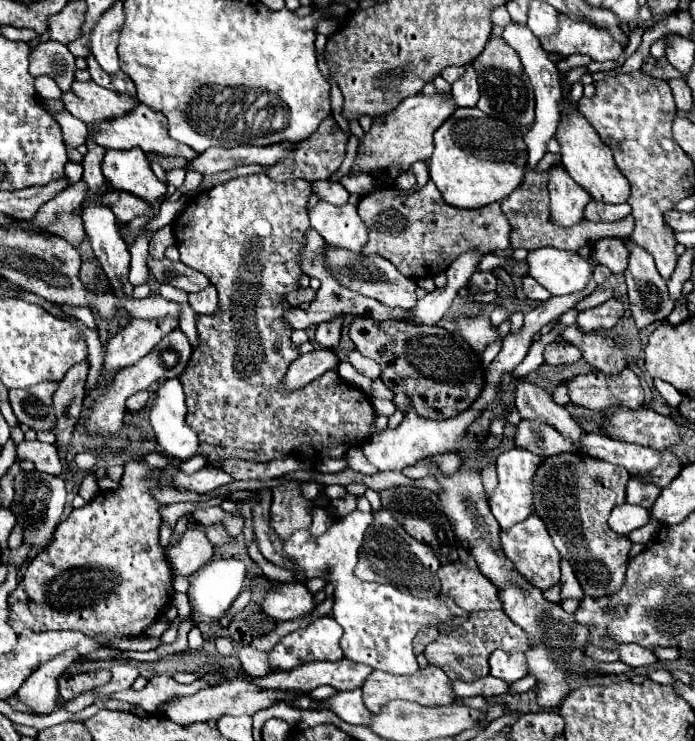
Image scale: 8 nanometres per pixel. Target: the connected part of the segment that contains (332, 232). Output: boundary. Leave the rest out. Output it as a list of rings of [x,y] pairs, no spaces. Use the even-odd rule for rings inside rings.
[[[317,202],[309,210],[311,226],[325,238],[327,244],[361,252],[367,242],[367,228],[353,204],[333,206],[329,202]]]

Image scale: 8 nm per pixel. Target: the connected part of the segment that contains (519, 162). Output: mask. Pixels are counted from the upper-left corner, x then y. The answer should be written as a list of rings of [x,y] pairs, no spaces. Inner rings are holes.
[[[455,108],[435,132],[435,152],[427,160],[427,168],[447,204],[475,210],[501,202],[521,186],[527,168],[527,146],[521,132],[511,138],[509,128],[501,120],[479,112],[479,108]],[[509,154],[513,154],[513,162]]]

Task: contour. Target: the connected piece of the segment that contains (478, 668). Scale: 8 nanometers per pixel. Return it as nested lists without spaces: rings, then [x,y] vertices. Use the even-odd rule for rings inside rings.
[[[481,610],[473,612],[469,618],[457,618],[461,628],[453,634],[439,634],[435,642],[425,648],[425,658],[429,664],[441,668],[451,680],[473,682],[489,676],[489,656],[493,650],[501,648],[505,652],[527,652],[531,646],[529,636],[523,628],[509,620],[503,610]]]

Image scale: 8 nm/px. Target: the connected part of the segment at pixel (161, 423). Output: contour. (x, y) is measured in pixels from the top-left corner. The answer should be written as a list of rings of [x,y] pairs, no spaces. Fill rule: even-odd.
[[[177,378],[165,380],[155,392],[149,418],[157,442],[173,456],[187,460],[197,452],[199,438],[185,422],[183,404],[185,396],[181,382]]]

